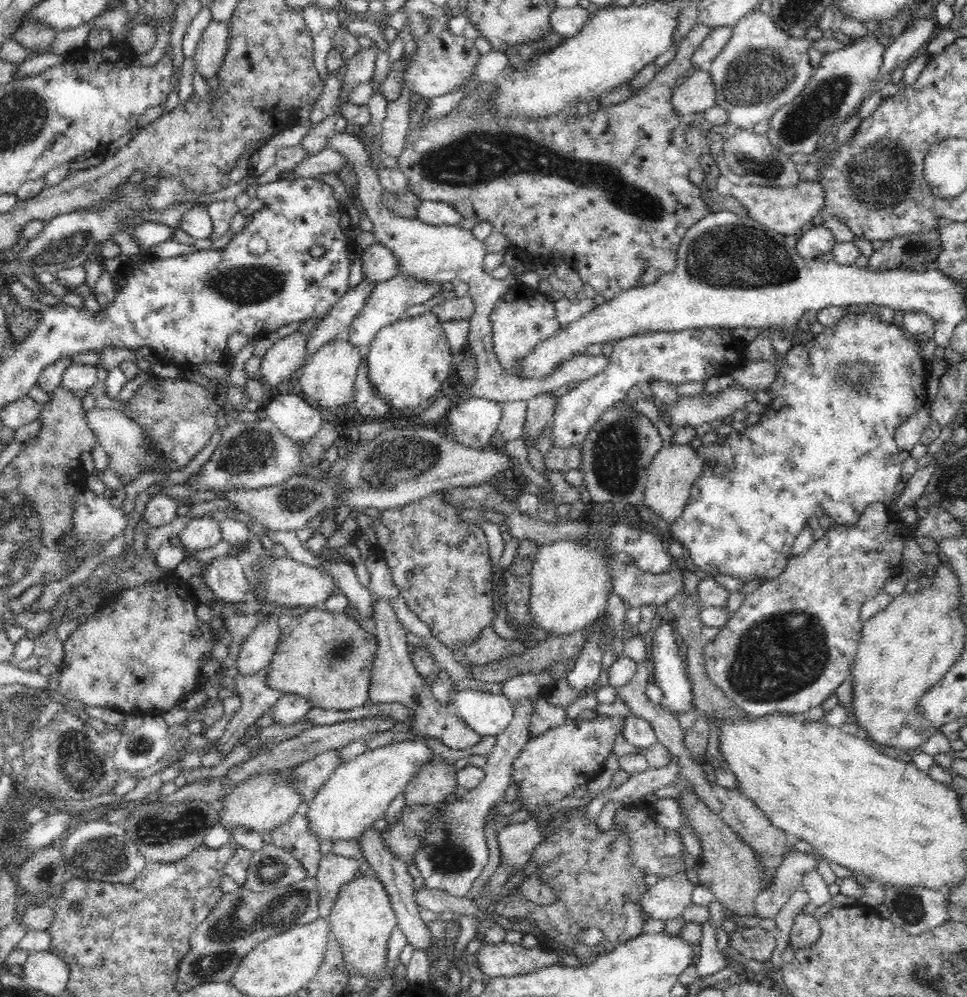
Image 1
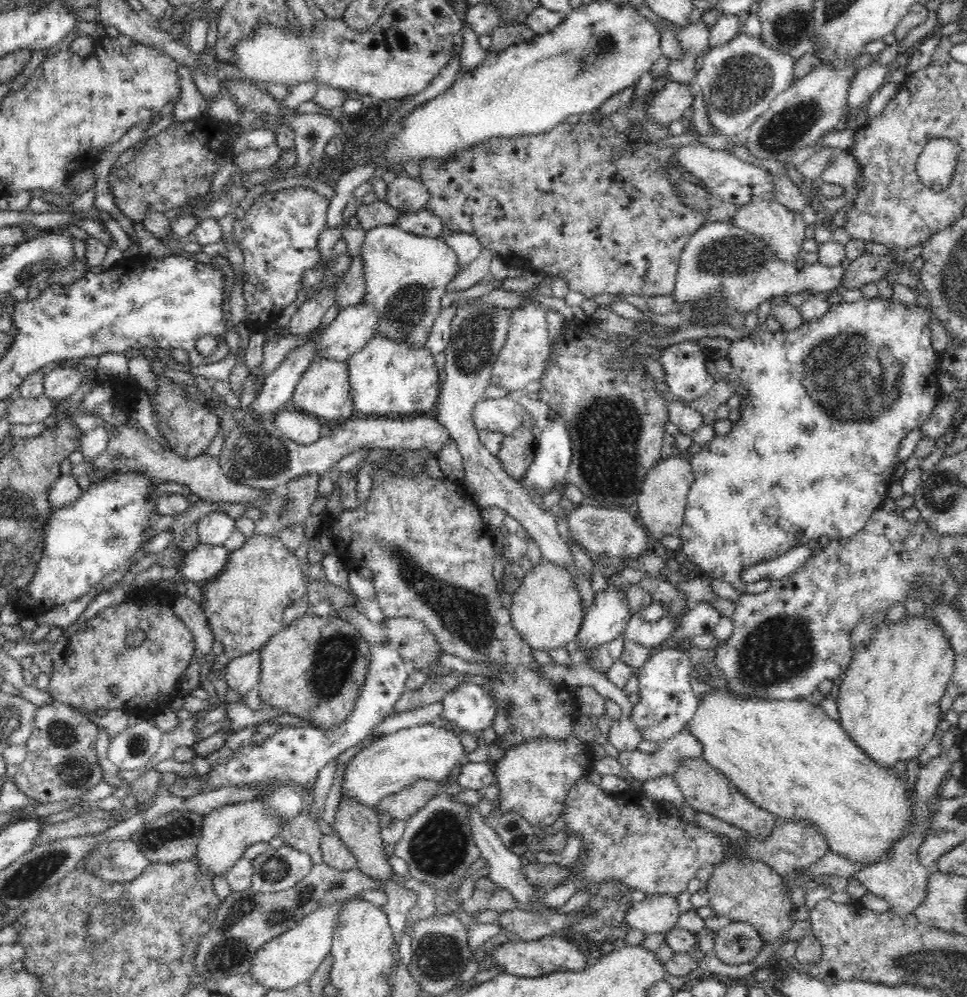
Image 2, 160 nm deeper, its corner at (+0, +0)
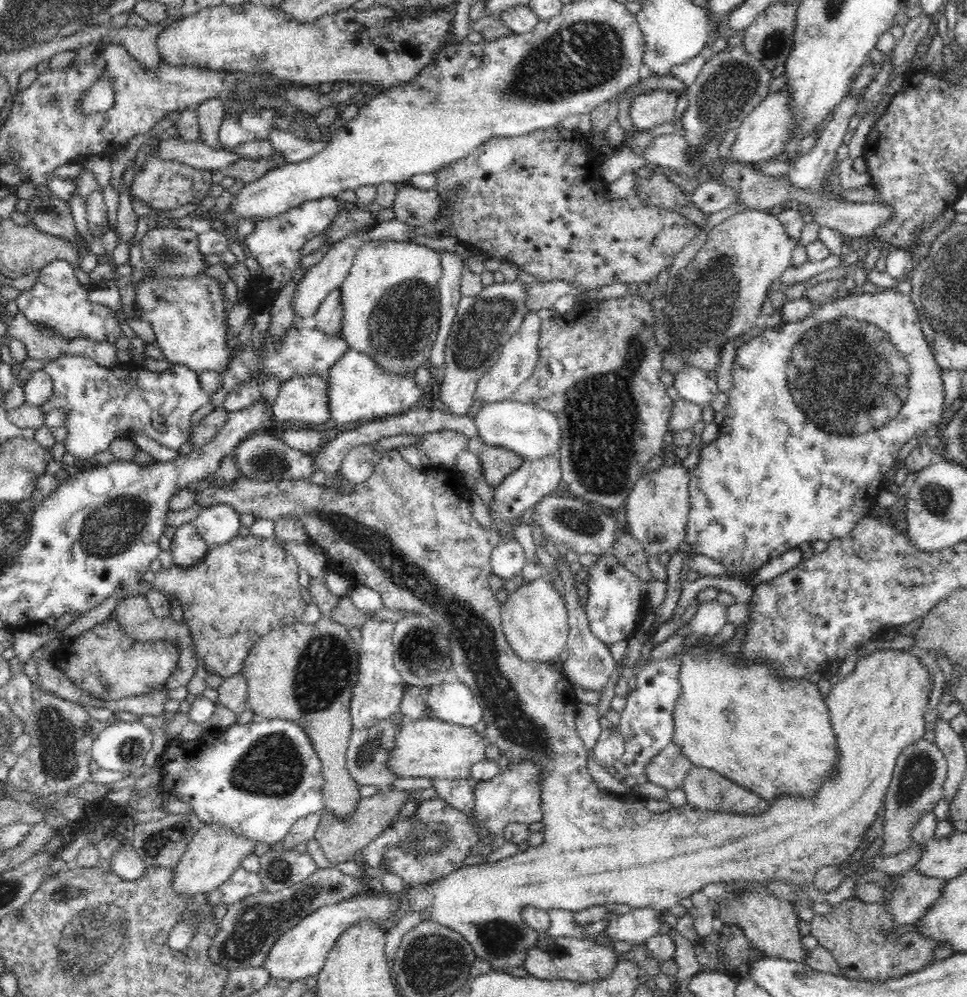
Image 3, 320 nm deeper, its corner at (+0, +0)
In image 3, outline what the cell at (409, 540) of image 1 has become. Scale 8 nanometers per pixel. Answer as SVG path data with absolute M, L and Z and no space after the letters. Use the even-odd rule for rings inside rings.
M389 449L384 452L385 456L382 461L376 464L374 472L368 476L366 482L362 482L355 486L352 492L344 493L340 492L338 488L325 487L320 484L312 483L311 481L300 480L287 480L287 481L260 481L254 478L248 478L244 475L238 474L237 477L227 485L221 487L210 487L203 491L200 490L196 496L196 503L200 506L209 507L215 504L227 504L240 514L250 513L256 518L266 518L266 520L278 520L278 518L297 518L301 520L306 534L309 536L309 543L317 548L321 548L323 553L326 555L328 566L330 571L338 572L343 574L345 577L349 577L351 581L359 582L372 590L379 592L382 597L383 605L388 610L405 610L417 613L420 615L428 615L430 619L434 619L434 622L440 625L440 629L444 631L448 642L450 643L451 649L451 660L453 661L453 667L460 679L460 683L468 686L468 689L476 696L476 701L480 703L483 711L483 720L486 723L486 731L484 733L485 739L488 744L494 744L501 750L501 754L505 754L511 764L516 764L520 760L527 760L536 766L543 768L541 774L540 789L542 789L542 805L541 809L543 812L542 824L544 824L544 841L539 847L521 847L520 850L513 856L503 858L494 863L483 863L474 864L467 867L460 867L450 874L444 875L442 878L428 881L425 883L415 883L411 885L405 885L405 888L401 892L390 893L389 891L384 892L364 892L356 894L354 897L344 899L342 902L337 902L333 905L323 906L316 910L316 912L310 913L307 917L304 917L300 922L296 923L291 930L288 930L283 936L278 938L270 952L268 952L268 958L264 962L266 970L270 971L271 978L274 979L286 979L297 981L305 979L308 976L317 975L320 970L324 968L325 959L328 958L332 947L338 938L345 932L348 931L354 924L358 924L360 920L365 920L374 927L380 927L384 930L390 931L392 927L392 921L398 920L398 910L400 910L400 904L402 900L406 900L409 906L409 912L422 912L425 910L422 916L422 920L437 922L442 926L460 933L462 937L466 938L472 945L475 956L478 958L484 958L490 964L494 971L503 971L504 968L518 968L518 966L524 967L524 960L528 958L528 950L536 946L539 934L528 927L525 920L522 918L522 908L531 906L538 910L571 910L572 912L580 912L580 910L586 910L590 906L602 906L607 903L614 904L628 904L632 909L636 907L640 908L655 908L660 911L668 911L674 906L678 906L680 900L689 898L694 892L701 891L706 884L710 882L724 882L730 883L732 881L752 881L756 883L765 883L766 881L788 881L794 883L794 887L799 889L804 885L813 884L814 876L820 868L823 866L838 865L845 862L864 844L864 838L866 838L866 832L868 828L872 826L872 822L876 820L878 816L878 810L882 808L882 801L885 798L886 790L890 786L893 772L896 766L897 758L901 755L901 752L913 742L919 741L919 738L924 736L926 733L926 724L924 722L924 714L929 711L929 700L932 695L934 688L934 678L929 674L929 671L921 664L920 660L916 656L912 656L911 653L899 650L884 650L870 654L870 656L863 656L861 660L858 660L855 670L848 674L846 677L842 677L838 684L831 687L828 692L828 711L830 711L830 723L832 723L832 729L834 735L836 735L837 742L837 763L833 773L824 779L824 782L820 784L820 790L816 794L816 798L799 798L798 796L789 796L784 794L780 798L772 800L768 810L765 810L762 814L752 815L746 813L730 813L724 811L708 811L700 810L693 807L689 803L679 807L672 807L670 810L666 810L662 813L656 814L646 808L646 800L639 798L636 800L636 795L626 798L627 800L619 800L618 798L612 798L607 793L604 793L598 789L598 785L594 783L591 777L589 768L586 767L588 762L588 750L578 732L576 732L575 719L578 715L578 700L576 697L575 688L565 678L562 672L554 670L553 666L548 662L524 662L520 659L516 652L512 649L507 638L505 637L502 625L501 625L501 606L500 602L496 599L495 592L493 592L488 586L488 576L491 572L491 554L494 548L498 546L503 531L499 530L488 530L482 526L482 523L476 520L476 517L470 510L470 499L472 491L465 484L463 477L457 472L457 468L445 469L444 466L438 466L434 464L428 465L425 469L416 469L404 461L401 456L401 452L398 449Z

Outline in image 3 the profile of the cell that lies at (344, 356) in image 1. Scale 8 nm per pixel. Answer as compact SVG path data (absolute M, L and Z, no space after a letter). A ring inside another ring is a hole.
M327 375L298 376L281 383L271 412L272 428L284 422L321 428L331 418Z

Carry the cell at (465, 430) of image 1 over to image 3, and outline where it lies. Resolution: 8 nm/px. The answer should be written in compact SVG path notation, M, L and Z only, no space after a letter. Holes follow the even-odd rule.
M512 398L490 402L483 405L474 420L484 445L508 449L526 462L550 457L560 451L562 427L556 415L532 403L518 402Z

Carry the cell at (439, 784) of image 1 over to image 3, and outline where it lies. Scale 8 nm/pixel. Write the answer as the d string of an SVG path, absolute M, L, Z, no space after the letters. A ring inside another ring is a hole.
M394 789L386 793L377 793L371 798L364 798L358 802L355 811L347 819L336 817L332 811L324 808L315 839L321 844L325 857L334 863L353 860L356 852L392 826L391 822L395 820L400 808L410 802L409 795L408 791L400 792Z

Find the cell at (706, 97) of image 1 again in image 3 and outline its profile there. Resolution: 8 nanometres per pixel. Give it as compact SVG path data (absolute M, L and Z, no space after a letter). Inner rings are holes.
M654 90L634 98L630 107L633 125L638 131L645 131L664 122L672 123L678 92Z

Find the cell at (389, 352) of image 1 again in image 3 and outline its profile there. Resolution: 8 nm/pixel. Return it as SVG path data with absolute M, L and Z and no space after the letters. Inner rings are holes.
M348 349L328 369L328 396L331 418L338 424L382 420L393 414L407 412L420 406L429 394L416 387L414 375L394 376L386 374L367 354Z

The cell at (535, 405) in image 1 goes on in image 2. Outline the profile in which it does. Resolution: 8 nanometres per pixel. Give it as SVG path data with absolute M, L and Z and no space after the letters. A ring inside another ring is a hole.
M533 417L528 418L520 428L502 439L502 448L497 458L501 467L512 478L519 480L525 475L526 470L534 461L536 448L536 435L531 433L535 425Z

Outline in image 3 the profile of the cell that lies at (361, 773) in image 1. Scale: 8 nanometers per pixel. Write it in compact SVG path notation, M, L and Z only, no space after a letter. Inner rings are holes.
M432 717L404 724L386 763L398 778L466 779L470 776L472 766L486 759L486 748L488 742L478 730Z

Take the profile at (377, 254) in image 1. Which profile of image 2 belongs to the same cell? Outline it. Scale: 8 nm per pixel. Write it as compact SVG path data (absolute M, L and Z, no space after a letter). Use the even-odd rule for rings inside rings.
M354 257L348 272L343 276L341 284L335 292L335 302L338 303L340 311L347 307L357 306L362 302L365 293L365 280L363 277L362 257Z

